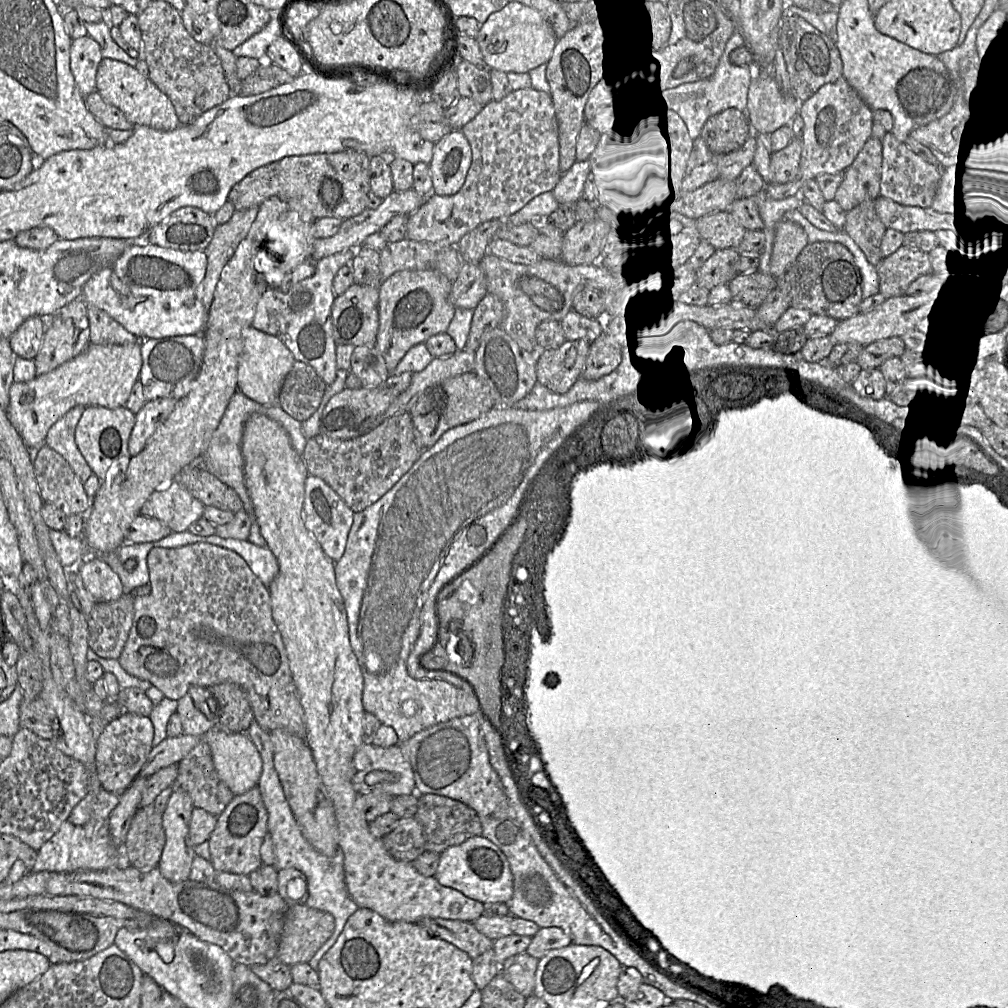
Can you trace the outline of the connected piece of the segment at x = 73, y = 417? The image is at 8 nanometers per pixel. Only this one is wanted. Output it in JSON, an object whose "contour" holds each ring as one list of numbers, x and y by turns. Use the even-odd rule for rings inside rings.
{"contour":[[77,405,65,413,47,432,44,445,59,453,71,466,82,484,93,474,75,443,75,430,86,407]]}

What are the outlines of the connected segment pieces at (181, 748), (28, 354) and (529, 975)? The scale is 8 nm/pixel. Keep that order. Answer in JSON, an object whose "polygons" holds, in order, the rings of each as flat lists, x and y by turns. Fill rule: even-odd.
{"polygons":[[[184,733,177,737,166,738,152,748,138,777,148,779,160,769,178,764,201,741,203,741,203,736,192,736]],[[33,316,25,320,9,337,9,344,15,356,34,359,42,345,45,330,45,318]],[[526,951,507,958,501,966,502,976,525,997,533,994,539,959]]]}

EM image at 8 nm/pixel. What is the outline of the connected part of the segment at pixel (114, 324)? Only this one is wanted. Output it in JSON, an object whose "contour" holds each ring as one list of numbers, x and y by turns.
{"contour":[[87,305,90,343,100,345,124,345,142,342,105,311]]}

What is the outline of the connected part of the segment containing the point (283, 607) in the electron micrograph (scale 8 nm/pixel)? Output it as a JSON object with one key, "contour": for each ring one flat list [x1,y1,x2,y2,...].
{"contour":[[263,414,251,415,242,436,245,485,253,504,253,521,257,521,266,546,279,565,279,572,268,587,272,617,285,646,292,677,304,713,305,741,311,750,318,775,332,803,338,831,338,849,344,856,347,891,359,908,377,912,388,921,418,923,423,918,442,918,473,922,483,915,484,903,466,897,460,891,441,885,434,876,420,874,412,865,397,861,386,851,382,839,370,832,370,823,361,811,360,795,352,786,353,757,366,741,362,706,363,675,351,647,347,613,336,584,335,562,323,551,303,521,305,481,308,474,302,455,292,447,285,429]]}

